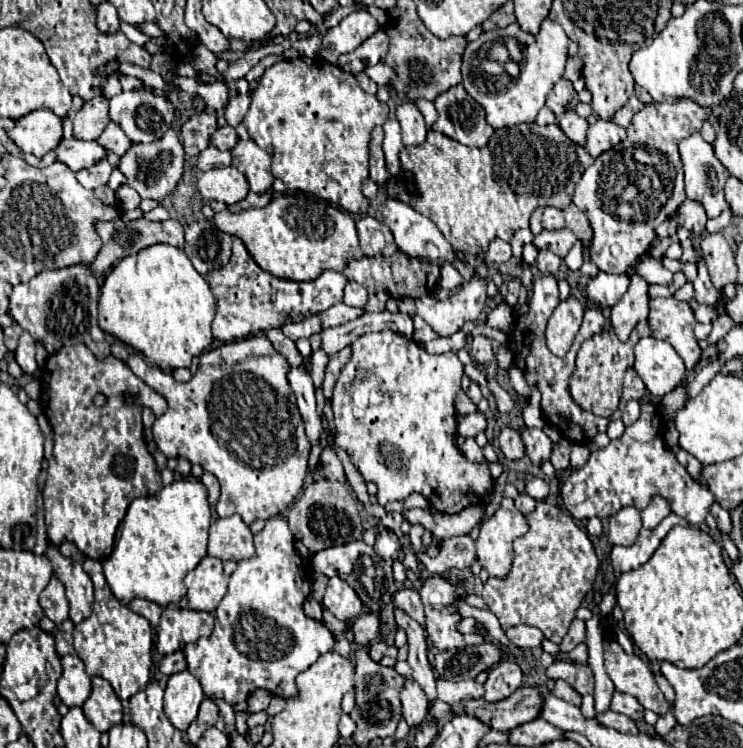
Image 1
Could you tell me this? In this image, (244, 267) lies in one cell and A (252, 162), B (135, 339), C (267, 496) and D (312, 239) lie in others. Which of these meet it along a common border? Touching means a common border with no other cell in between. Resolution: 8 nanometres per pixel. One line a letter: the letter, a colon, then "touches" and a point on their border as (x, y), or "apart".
A: apart
B: touches (215, 302)
C: touches (244, 338)
D: touches (271, 273)

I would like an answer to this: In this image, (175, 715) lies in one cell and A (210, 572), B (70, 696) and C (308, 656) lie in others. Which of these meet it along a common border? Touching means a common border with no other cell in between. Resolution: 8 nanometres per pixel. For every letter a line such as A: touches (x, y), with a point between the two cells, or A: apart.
A: apart
B: apart
C: touches (198, 681)

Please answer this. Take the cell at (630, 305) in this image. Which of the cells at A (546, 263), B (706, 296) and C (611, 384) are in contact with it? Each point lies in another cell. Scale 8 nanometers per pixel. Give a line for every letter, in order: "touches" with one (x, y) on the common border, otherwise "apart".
A: apart
B: apart
C: touches (629, 335)

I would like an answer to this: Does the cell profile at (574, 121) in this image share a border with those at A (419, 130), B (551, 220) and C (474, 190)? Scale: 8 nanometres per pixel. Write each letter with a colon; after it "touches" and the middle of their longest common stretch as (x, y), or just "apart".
A: apart
B: apart
C: touches (566, 135)

